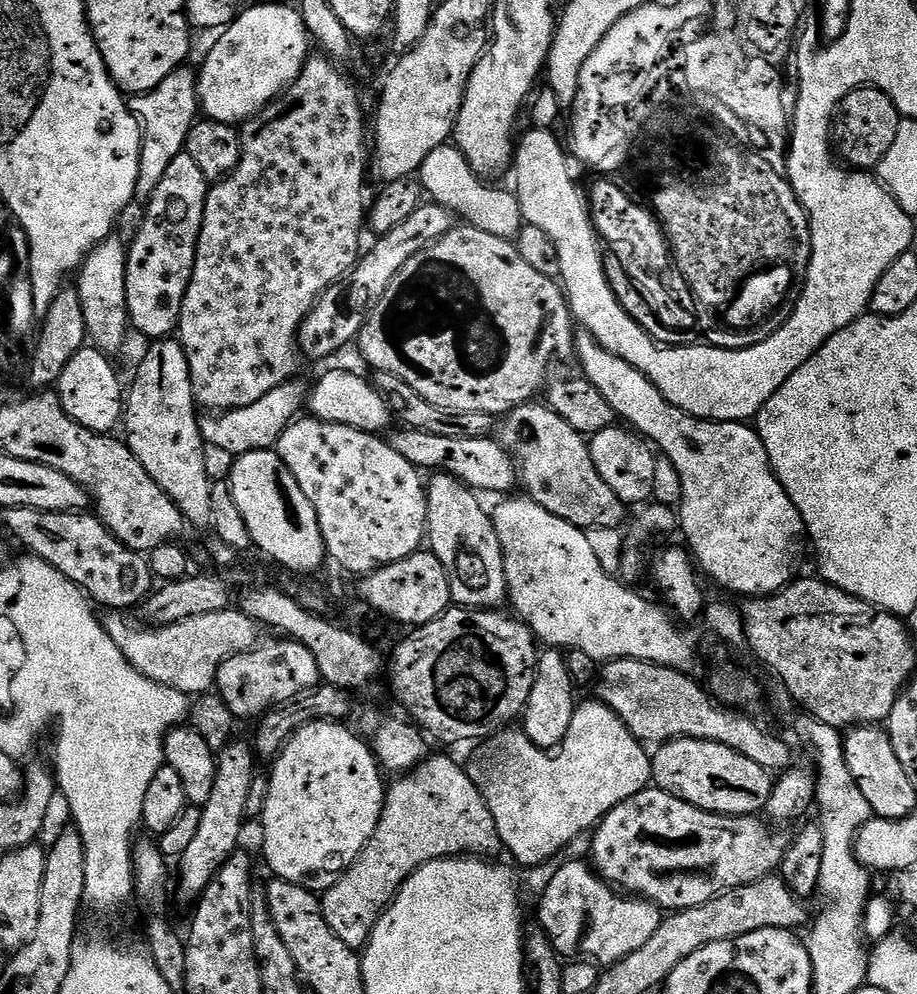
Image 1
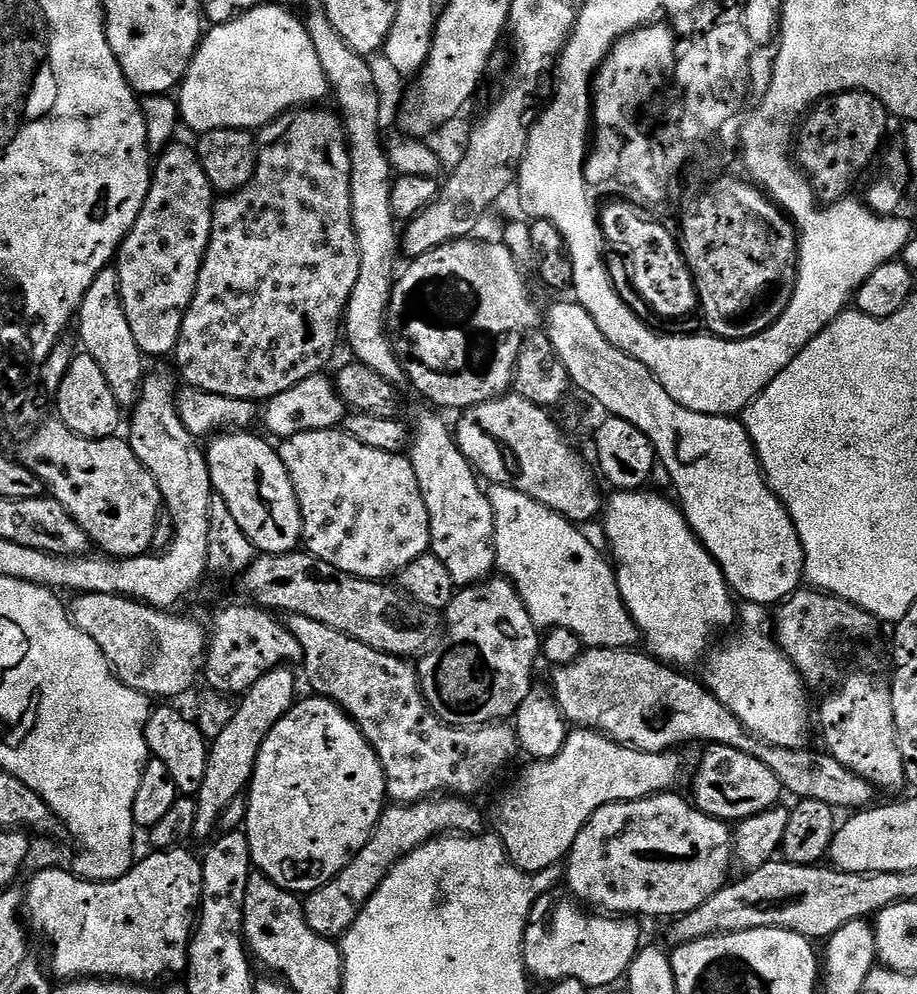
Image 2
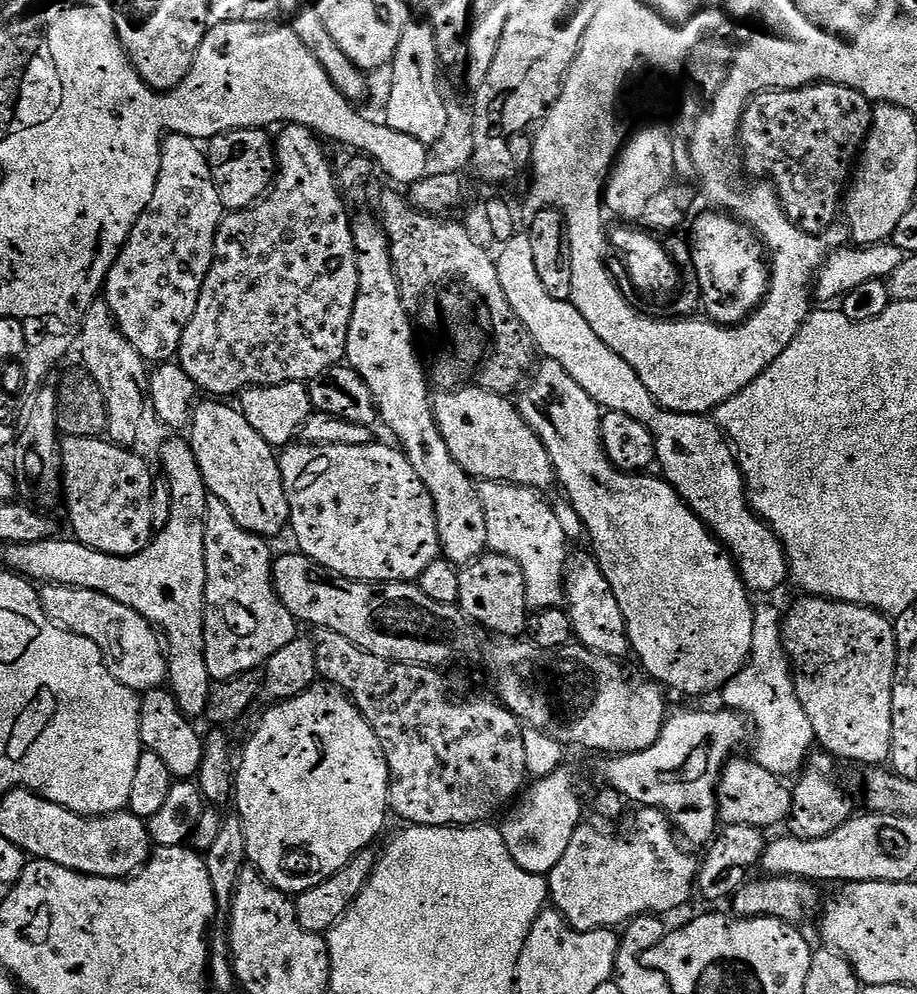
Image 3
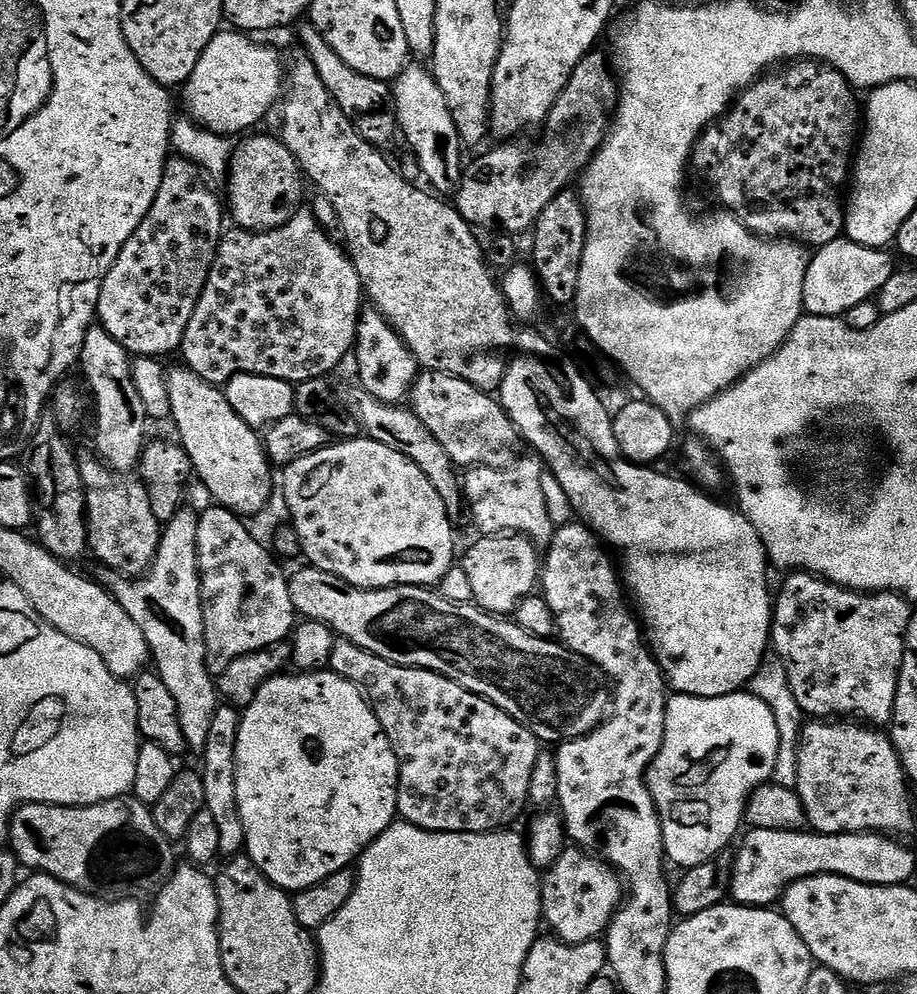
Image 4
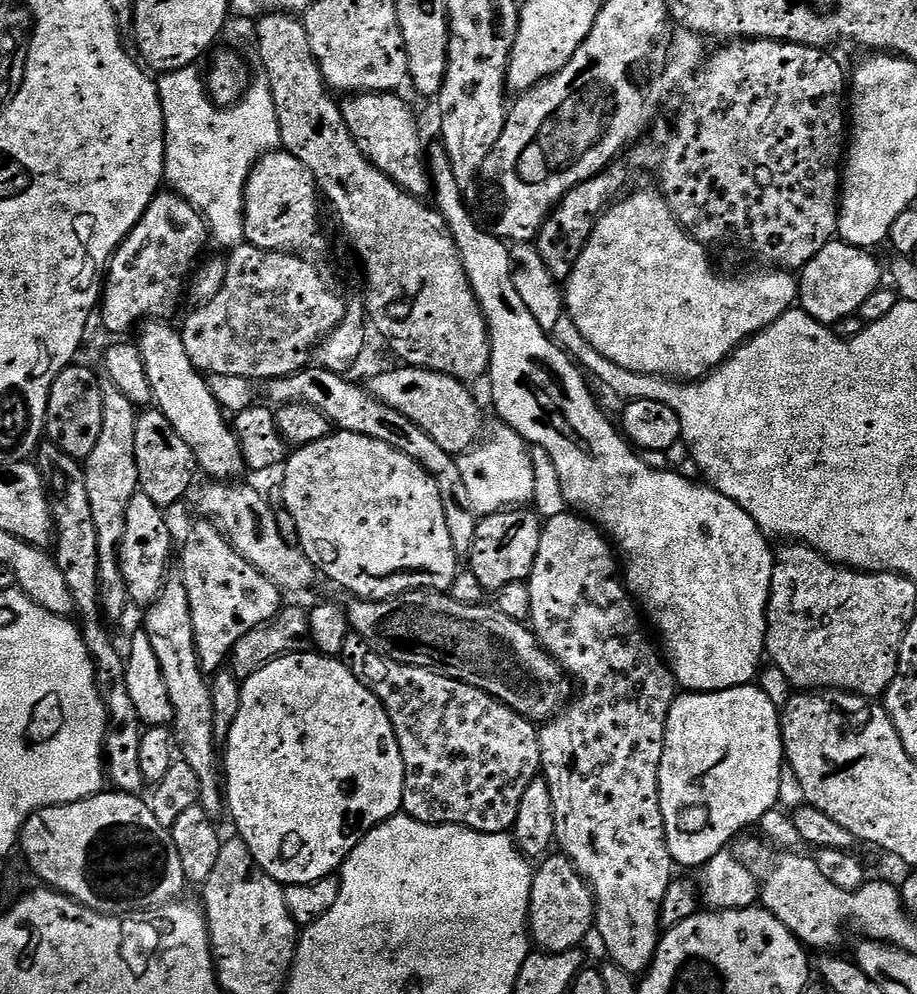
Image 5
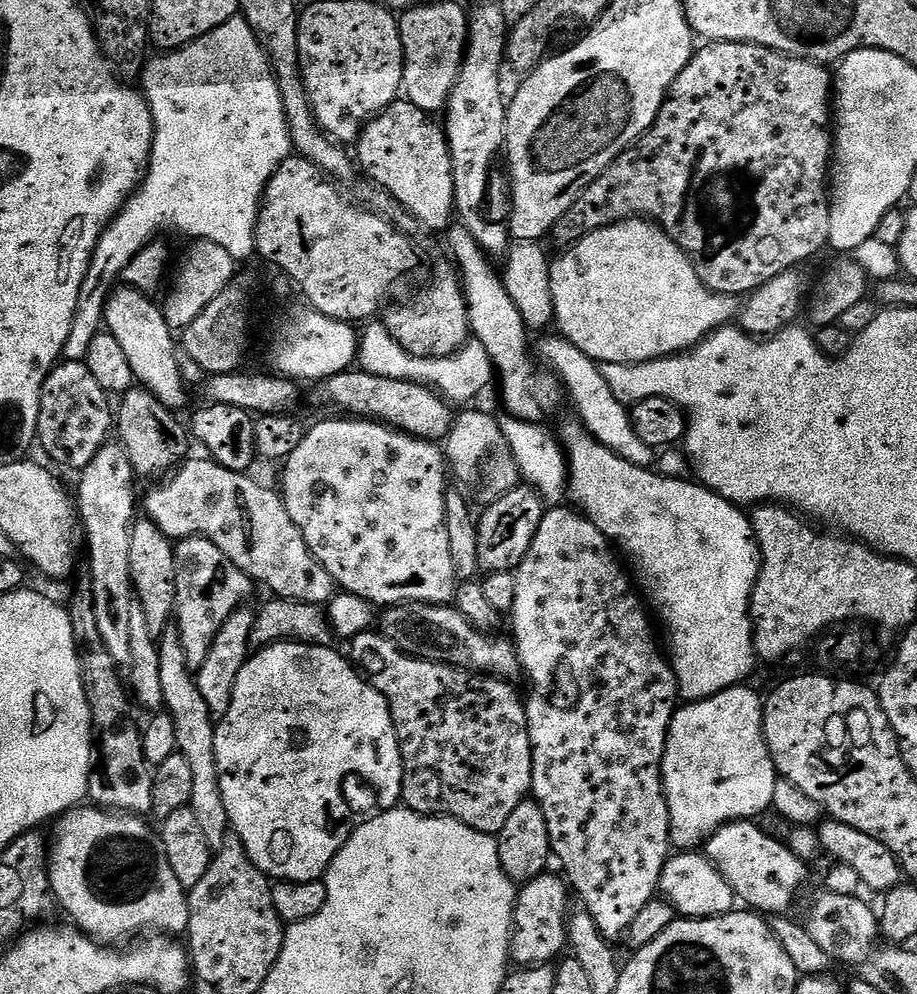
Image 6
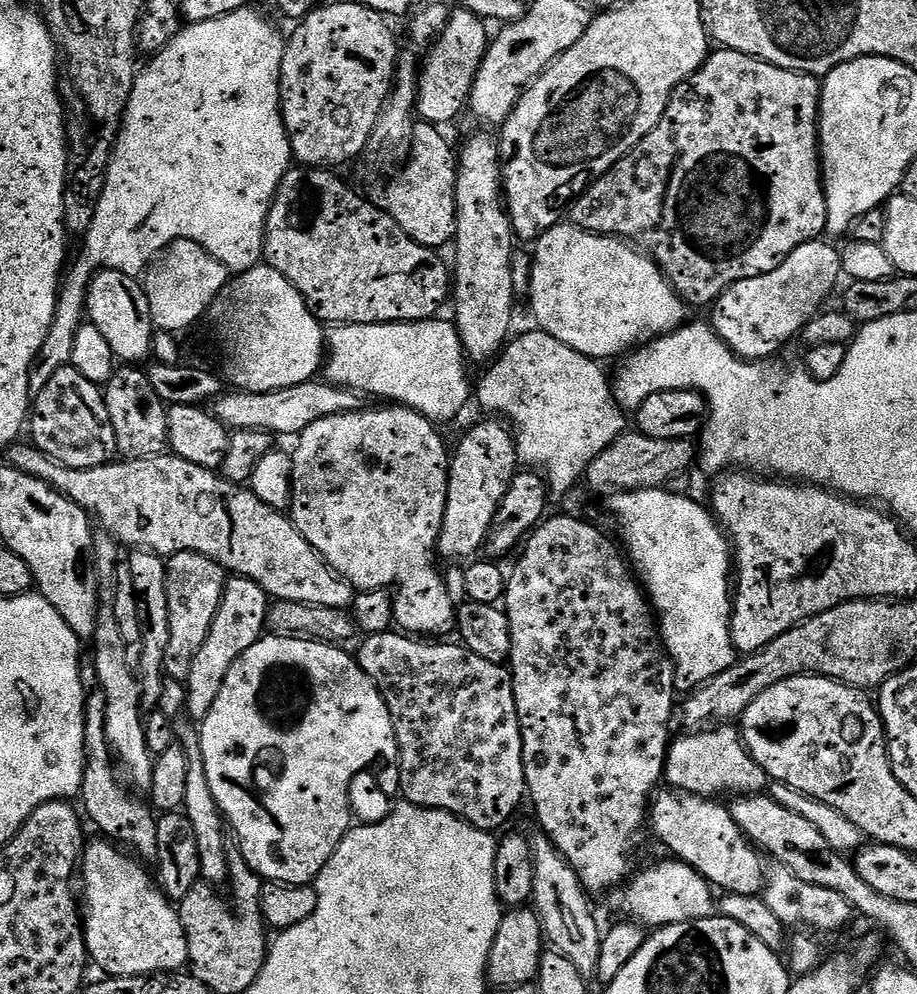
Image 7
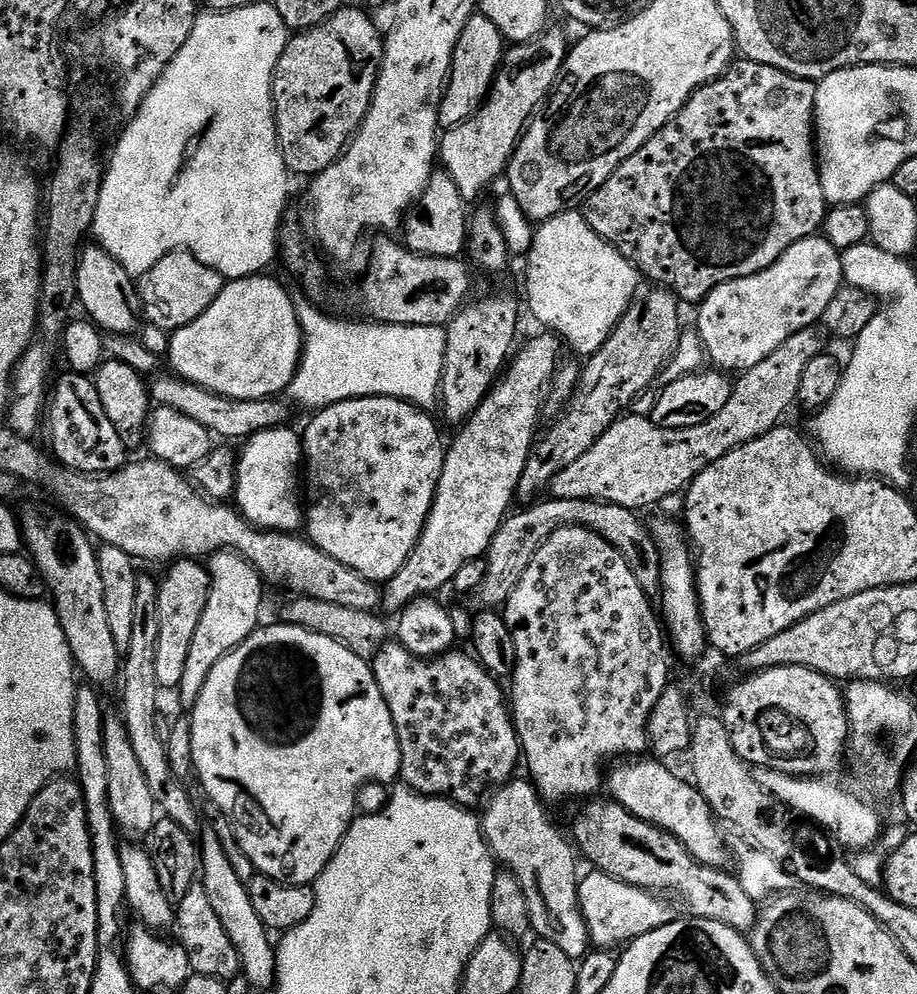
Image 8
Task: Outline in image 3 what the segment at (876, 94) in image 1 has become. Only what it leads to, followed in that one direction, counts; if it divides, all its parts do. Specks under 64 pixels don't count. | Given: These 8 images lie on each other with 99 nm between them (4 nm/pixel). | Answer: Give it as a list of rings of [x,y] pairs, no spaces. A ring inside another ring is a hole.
[[[808,84],[805,88],[782,88],[757,92],[748,102],[739,127],[744,167],[752,178],[767,178],[775,185],[781,206],[793,223],[811,235],[827,231],[837,223],[854,165],[872,128],[874,104],[858,90],[841,84]]]

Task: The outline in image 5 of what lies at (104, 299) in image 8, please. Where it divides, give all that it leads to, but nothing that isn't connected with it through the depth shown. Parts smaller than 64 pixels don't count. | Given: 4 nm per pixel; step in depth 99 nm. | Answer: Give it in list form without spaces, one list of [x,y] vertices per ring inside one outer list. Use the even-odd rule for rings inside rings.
[[[148,322],[143,325],[144,333],[138,339],[138,347],[142,354],[142,362],[146,370],[146,378],[152,387],[152,399],[155,407],[170,422],[170,426],[174,426],[174,430],[178,430],[178,438],[182,438],[182,442],[186,442],[186,446],[190,446],[190,450],[194,454],[196,463],[201,473],[205,472],[208,478],[216,482],[228,482],[231,476],[236,476],[241,471],[245,471],[246,465],[244,455],[240,450],[240,444],[236,440],[235,431],[224,421],[225,413],[222,411],[218,401],[207,388],[205,377],[196,371],[196,367],[190,362],[190,358],[186,354],[186,346],[184,345],[183,335],[179,331],[176,332],[168,322]]]

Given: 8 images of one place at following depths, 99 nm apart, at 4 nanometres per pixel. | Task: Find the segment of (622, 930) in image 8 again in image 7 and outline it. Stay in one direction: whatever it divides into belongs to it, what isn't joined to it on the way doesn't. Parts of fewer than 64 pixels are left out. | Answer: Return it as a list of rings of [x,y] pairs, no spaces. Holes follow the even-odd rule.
[[[675,858],[667,859],[653,868],[646,869],[645,872],[637,871],[615,893],[621,910],[629,912],[633,921],[652,930],[717,915],[718,900],[717,897],[712,897],[714,889],[708,880],[702,878],[702,874],[694,870],[694,866]]]

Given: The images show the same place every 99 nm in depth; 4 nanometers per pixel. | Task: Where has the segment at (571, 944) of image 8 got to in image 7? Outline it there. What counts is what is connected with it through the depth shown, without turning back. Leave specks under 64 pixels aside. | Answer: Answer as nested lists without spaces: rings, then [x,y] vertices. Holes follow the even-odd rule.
[[[547,838],[537,839],[532,845],[534,854],[534,901],[542,931],[547,943],[557,952],[561,952],[585,978],[595,977],[600,954],[602,928],[596,925],[596,916],[592,913],[589,893],[581,884],[578,874],[566,862],[564,855]]]

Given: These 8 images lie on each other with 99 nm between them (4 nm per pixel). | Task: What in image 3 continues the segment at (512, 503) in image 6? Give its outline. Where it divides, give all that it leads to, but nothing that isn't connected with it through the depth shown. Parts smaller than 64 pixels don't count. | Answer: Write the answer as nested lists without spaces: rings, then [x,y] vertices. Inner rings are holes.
[[[488,550],[473,564],[463,565],[460,568],[458,594],[458,606],[464,615],[489,633],[516,638],[527,629],[530,609],[526,598],[526,578],[522,574],[522,566],[518,566],[514,558]]]

